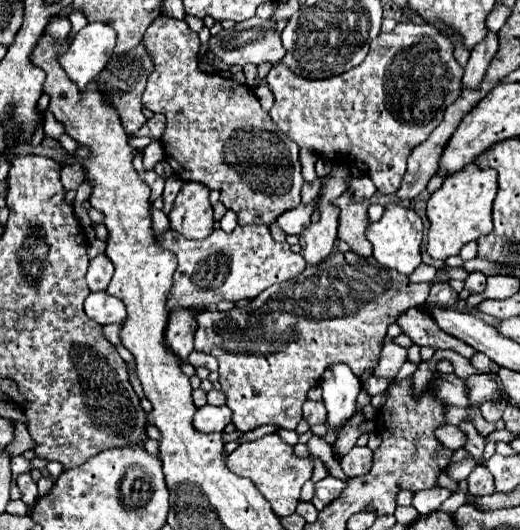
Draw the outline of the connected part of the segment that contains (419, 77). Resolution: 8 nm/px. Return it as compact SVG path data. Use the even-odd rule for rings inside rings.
M398 23L394 27L394 31L390 33L380 33L372 43L370 43L370 51L364 59L362 65L342 73L342 75L334 75L334 77L328 77L328 79L306 79L306 77L300 77L296 75L292 69L288 69L288 65L284 63L278 63L270 69L268 73L268 85L276 97L274 101L274 107L270 109L270 117L274 119L274 123L292 139L298 143L298 147L306 147L318 155L324 155L326 159L336 159L336 161L364 161L368 165L368 177L374 181L376 189L390 195L390 193L396 193L400 183L402 183L402 177L406 173L406 161L412 153L414 147L418 147L422 141L426 141L426 137L438 127L438 123L442 121L442 115L444 115L444 109L448 105L452 105L456 99L458 99L458 93L462 91L462 75L464 75L464 69L458 65L458 61L454 59L454 45L452 41L442 35L438 29L434 29L432 25L428 23Z

